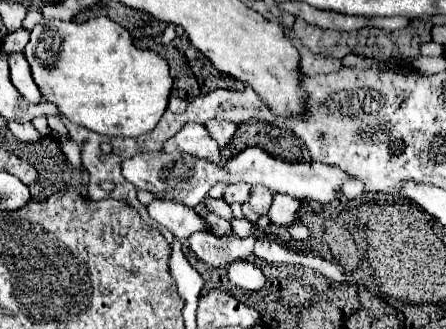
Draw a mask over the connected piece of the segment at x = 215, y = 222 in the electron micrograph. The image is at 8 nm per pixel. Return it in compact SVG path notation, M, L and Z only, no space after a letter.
M206 213L204 215L204 223L208 225L208 233L216 235L216 237L232 237L232 226L229 221L214 215L214 213Z

